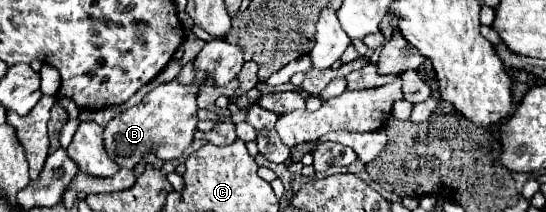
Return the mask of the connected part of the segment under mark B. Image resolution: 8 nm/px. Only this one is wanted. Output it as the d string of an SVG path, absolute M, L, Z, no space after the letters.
M176 79L154 87L138 105L116 115L104 129L104 145L108 155L120 165L134 169L140 157L154 153L162 161L180 159L182 153L190 147L196 131L196 97L198 97L200 81L190 85L182 85Z

